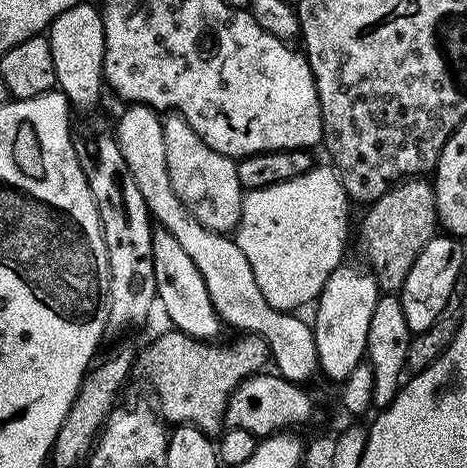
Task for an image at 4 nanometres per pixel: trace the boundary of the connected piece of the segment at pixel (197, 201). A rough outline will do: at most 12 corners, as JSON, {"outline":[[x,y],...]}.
{"outline":[[163,117],[166,174],[212,232],[240,223],[236,160]]}

